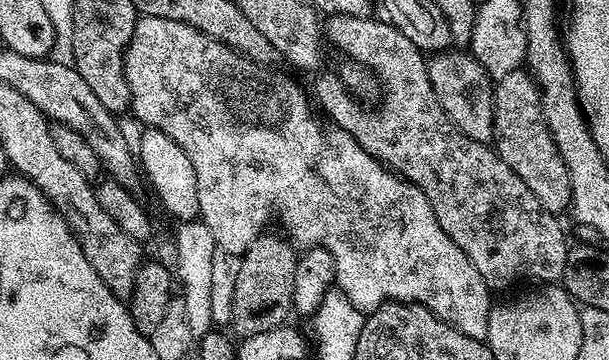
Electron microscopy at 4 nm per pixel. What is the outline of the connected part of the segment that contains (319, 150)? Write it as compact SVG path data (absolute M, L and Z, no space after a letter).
M160 16L139 17L132 40L126 49L126 79L130 89L130 110L133 117L146 128L159 130L172 136L172 140L176 140L176 144L180 144L180 148L188 152L188 160L192 160L192 168L196 168L196 196L200 196L200 221L212 234L212 240L215 241L217 249L222 254L241 256L252 244L252 240L256 240L258 235L269 227L266 225L273 218L279 218L282 221L283 228L281 229L285 237L295 247L323 246L328 252L332 252L332 260L336 260L334 280L337 289L341 290L344 296L348 296L348 300L352 300L357 310L369 312L378 306L383 306L385 302L415 302L428 308L440 320L464 332L464 336L472 336L476 340L485 342L488 336L488 316L492 305L491 287L487 286L480 272L476 272L472 260L464 256L464 252L454 243L452 236L448 236L448 232L440 228L440 220L436 220L436 212L432 212L432 204L428 204L428 196L424 196L424 192L420 192L416 184L412 184L400 174L395 174L378 158L373 158L351 134L335 129L334 139L330 139L326 135L325 128L318 123L319 115L312 109L312 102L307 91L305 94L286 74L270 73L274 72L259 66L250 58L243 58L231 46L225 46L223 42L209 38L204 32L189 26L187 22L168 20Z

